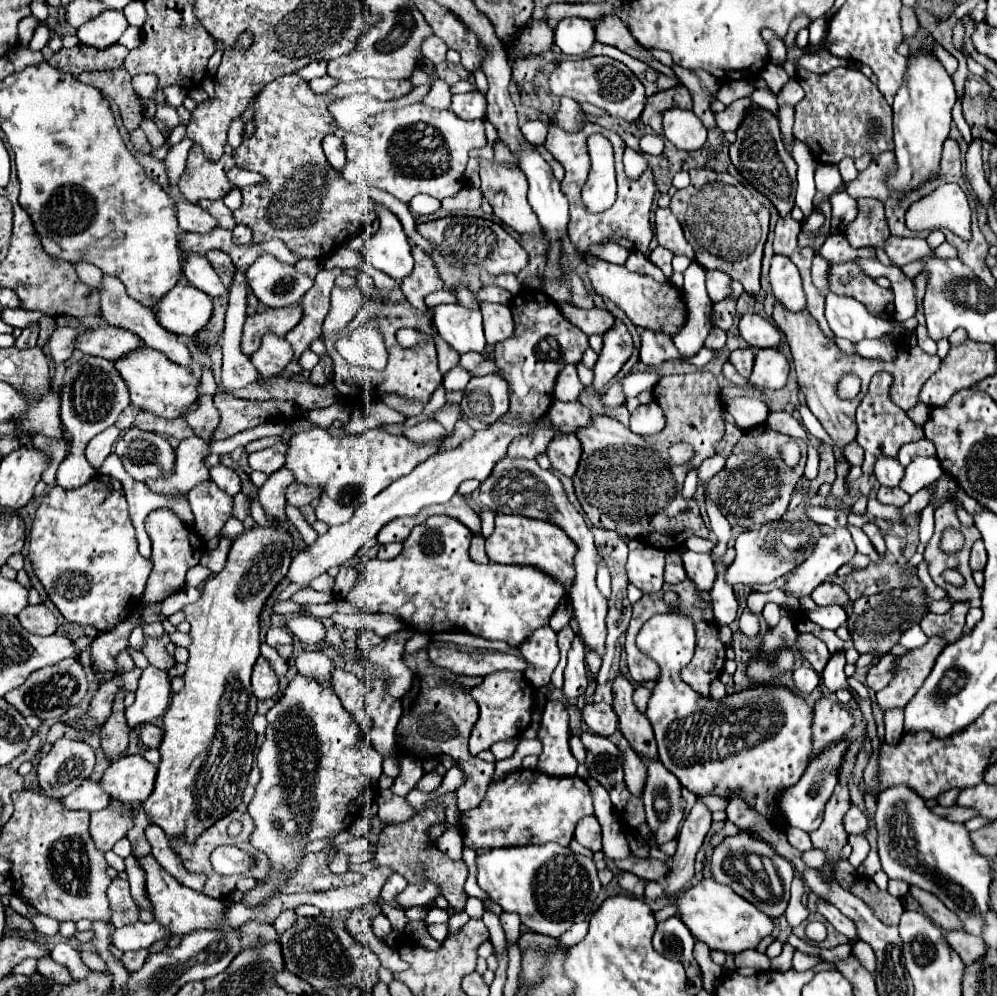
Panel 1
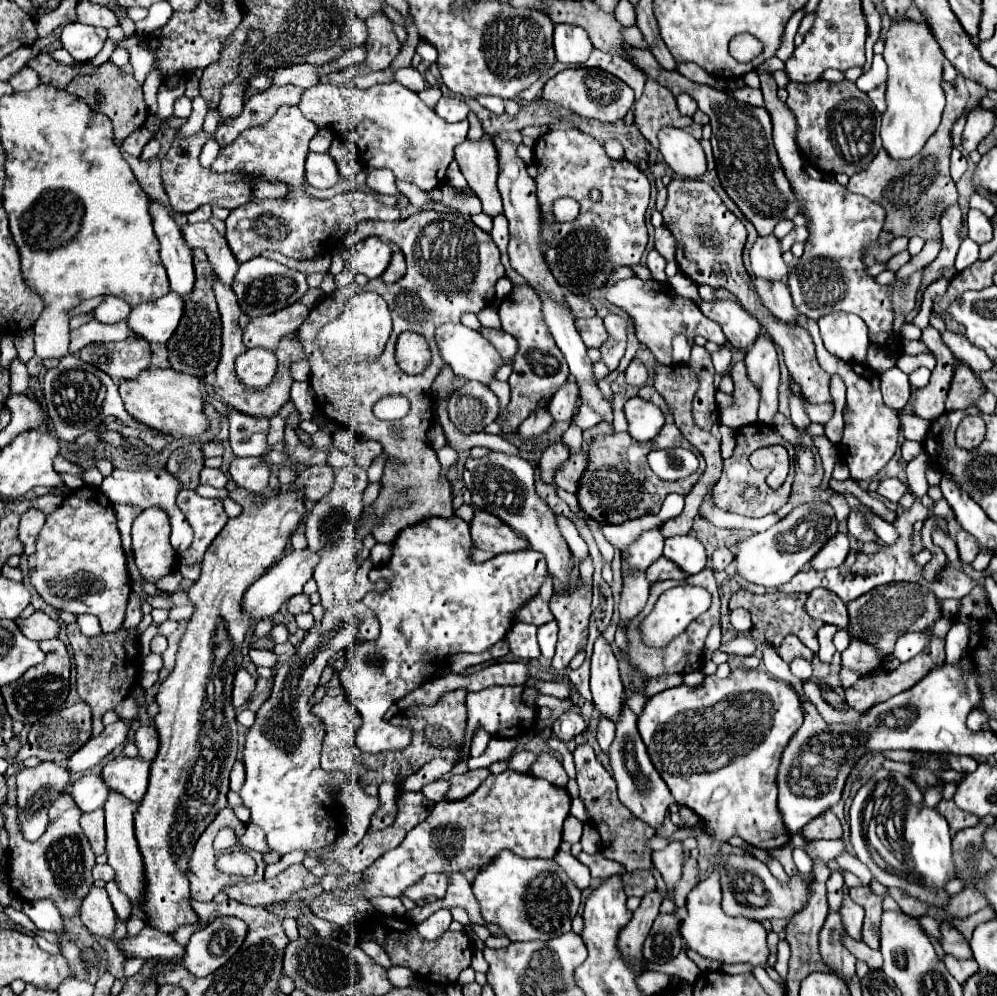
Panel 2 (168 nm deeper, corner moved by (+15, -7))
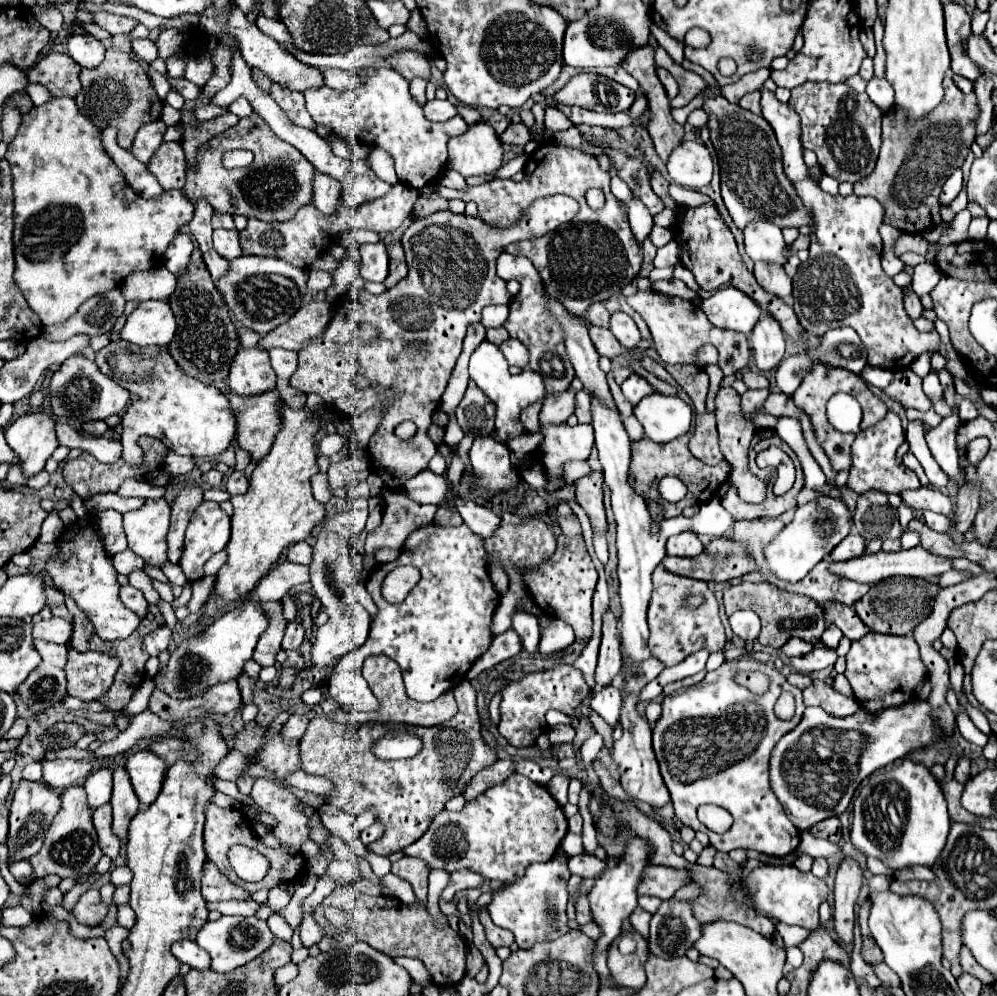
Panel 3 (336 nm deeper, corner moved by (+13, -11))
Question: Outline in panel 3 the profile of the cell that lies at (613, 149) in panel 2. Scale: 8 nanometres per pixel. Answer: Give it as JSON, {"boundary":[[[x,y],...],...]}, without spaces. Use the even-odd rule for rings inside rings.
{"boundary":[[[640,96],[640,98],[636,98],[634,100],[634,104],[630,106],[630,116],[634,118],[634,120],[640,120],[646,112],[648,112],[648,102],[646,102],[646,98],[644,96]]]}

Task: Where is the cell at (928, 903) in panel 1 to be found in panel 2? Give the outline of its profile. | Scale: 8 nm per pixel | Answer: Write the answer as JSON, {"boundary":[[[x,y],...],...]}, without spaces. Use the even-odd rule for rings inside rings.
{"boundary":[[[942,924],[940,930],[942,930],[942,948],[944,948],[946,954],[950,954],[950,956],[954,956],[958,960],[972,958],[972,950],[970,950],[968,940],[954,926]]]}

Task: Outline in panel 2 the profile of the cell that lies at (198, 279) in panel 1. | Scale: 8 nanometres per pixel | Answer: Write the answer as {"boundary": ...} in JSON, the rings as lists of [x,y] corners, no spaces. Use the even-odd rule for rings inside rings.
{"boundary":[[[150,198],[150,216],[154,222],[154,232],[160,242],[160,258],[168,272],[170,290],[182,298],[192,292],[194,268],[192,268],[192,248],[186,244],[180,226],[174,222],[166,206]]]}

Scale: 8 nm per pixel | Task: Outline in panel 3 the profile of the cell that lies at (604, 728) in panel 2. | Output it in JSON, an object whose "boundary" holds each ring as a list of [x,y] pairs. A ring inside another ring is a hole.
{"boundary":[[[614,686],[608,688],[600,688],[594,692],[594,696],[590,698],[590,708],[594,712],[598,712],[610,726],[612,730],[618,724],[618,716],[620,716],[620,692]]]}

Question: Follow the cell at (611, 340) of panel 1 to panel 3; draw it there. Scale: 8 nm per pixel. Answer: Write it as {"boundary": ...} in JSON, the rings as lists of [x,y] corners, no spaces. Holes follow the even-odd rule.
{"boundary":[[[614,312],[612,314],[610,330],[624,348],[634,348],[638,344],[638,340],[640,340],[640,332],[638,332],[636,322],[624,312]]]}

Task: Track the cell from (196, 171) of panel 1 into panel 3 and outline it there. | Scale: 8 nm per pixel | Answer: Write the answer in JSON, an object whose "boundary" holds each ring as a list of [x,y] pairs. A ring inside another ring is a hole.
{"boundary":[[[252,112],[250,116],[240,118],[234,128],[222,132],[222,136],[214,136],[212,140],[202,144],[198,148],[196,168],[190,168],[190,164],[186,162],[186,184],[182,188],[182,194],[194,202],[204,198],[216,212],[282,222],[290,220],[300,206],[310,202],[314,172],[314,166],[292,144],[286,144],[282,138],[278,138],[262,120],[262,116]],[[248,146],[254,146],[254,164],[238,170],[226,170],[222,166],[224,152]]]}

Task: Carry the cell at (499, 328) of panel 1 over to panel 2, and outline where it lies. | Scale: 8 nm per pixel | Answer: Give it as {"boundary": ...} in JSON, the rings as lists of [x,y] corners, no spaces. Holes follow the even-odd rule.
{"boundary":[[[482,328],[480,334],[488,336],[488,340],[494,344],[494,348],[500,352],[500,356],[504,356],[506,362],[512,362],[512,356],[518,352],[518,342],[514,336],[506,334],[502,330],[488,330],[488,328]]]}

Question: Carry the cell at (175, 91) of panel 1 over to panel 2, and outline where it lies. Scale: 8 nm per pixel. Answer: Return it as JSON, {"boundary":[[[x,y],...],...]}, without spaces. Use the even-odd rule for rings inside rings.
{"boundary":[[[132,36],[117,45],[117,48],[126,48],[130,52],[130,64],[132,70],[138,78],[138,82],[142,84],[146,80],[146,74],[154,62],[154,52],[148,48],[146,36]]]}

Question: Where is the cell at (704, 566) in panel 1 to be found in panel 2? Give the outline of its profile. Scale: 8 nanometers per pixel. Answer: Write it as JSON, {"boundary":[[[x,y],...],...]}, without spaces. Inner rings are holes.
{"boundary":[[[692,534],[672,536],[664,542],[664,556],[678,564],[688,574],[698,574],[706,568],[706,552],[698,538]]]}

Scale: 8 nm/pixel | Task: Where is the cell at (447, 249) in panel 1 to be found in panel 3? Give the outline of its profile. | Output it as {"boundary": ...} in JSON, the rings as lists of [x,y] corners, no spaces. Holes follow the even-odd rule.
{"boundary":[[[548,196],[536,200],[528,212],[510,228],[498,230],[486,226],[480,218],[470,218],[464,214],[452,214],[450,210],[428,214],[426,218],[414,218],[412,224],[402,234],[402,246],[408,262],[408,276],[400,280],[394,288],[374,296],[366,290],[352,294],[348,300],[342,300],[332,314],[322,336],[316,340],[308,340],[298,350],[298,368],[290,376],[290,386],[298,388],[304,394],[318,394],[330,410],[336,410],[346,416],[360,416],[372,408],[382,408],[382,420],[378,430],[370,438],[368,454],[372,458],[372,466],[382,478],[384,486],[392,488],[398,482],[406,482],[416,476],[418,470],[428,468],[430,458],[436,454],[436,444],[428,436],[428,428],[432,424],[432,416],[440,406],[440,396],[446,390],[446,384],[452,376],[456,360],[462,352],[462,340],[466,336],[466,328],[474,322],[482,320],[482,308],[490,304],[508,304],[510,294],[506,290],[506,282],[496,274],[496,260],[504,252],[506,244],[522,240],[522,236],[544,236],[550,230],[556,230],[560,224],[570,222],[578,214],[578,202],[570,196]],[[370,324],[380,334],[372,344],[360,344],[354,340],[354,326]],[[418,340],[426,344],[426,350],[420,354],[408,354],[406,342]],[[354,372],[362,374],[368,380],[368,388],[358,390],[354,386]],[[404,420],[414,420],[418,432],[410,440],[400,440],[394,434],[394,426]]]}

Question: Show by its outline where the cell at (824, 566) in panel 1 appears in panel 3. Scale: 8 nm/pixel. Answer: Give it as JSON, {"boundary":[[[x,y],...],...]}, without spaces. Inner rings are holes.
{"boundary":[[[852,530],[846,540],[842,540],[842,544],[838,544],[838,548],[834,548],[830,552],[830,560],[832,562],[844,562],[844,560],[850,560],[850,558],[858,558],[864,554],[864,538]]]}

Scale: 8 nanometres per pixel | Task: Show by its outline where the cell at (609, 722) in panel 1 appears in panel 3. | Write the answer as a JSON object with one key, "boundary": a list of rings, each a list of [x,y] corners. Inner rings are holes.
{"boundary":[[[558,724],[548,730],[548,738],[552,744],[566,744],[574,740],[574,728],[570,724]]]}

